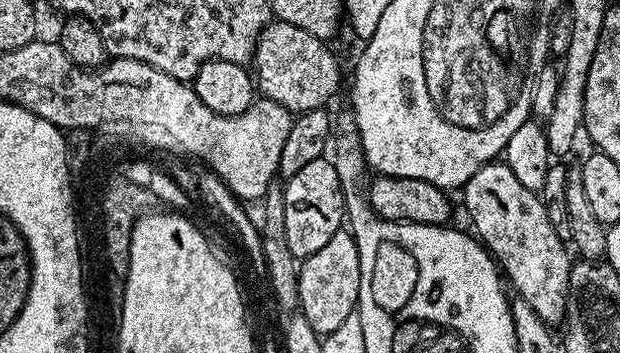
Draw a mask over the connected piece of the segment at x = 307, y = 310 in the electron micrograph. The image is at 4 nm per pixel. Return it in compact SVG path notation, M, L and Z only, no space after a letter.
M342 228L330 236L323 248L318 248L299 263L297 276L299 313L310 320L310 328L321 336L334 332L346 321L346 316L356 313L358 288L360 287L360 257L353 231Z

